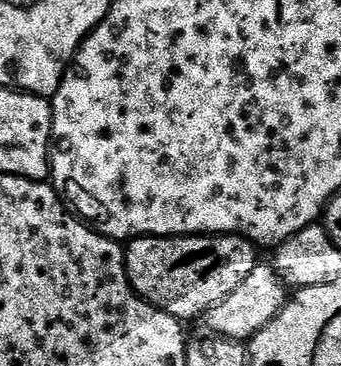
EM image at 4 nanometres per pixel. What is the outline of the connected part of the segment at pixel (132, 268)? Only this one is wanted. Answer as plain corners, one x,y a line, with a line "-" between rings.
185,235
182,237
136,237
126,244
125,258
127,260
127,276
131,282
131,288
148,303
152,303
157,309
169,313
174,319
188,321
206,316
211,307
215,307
253,269
257,266
255,259
256,244
242,239
240,235

